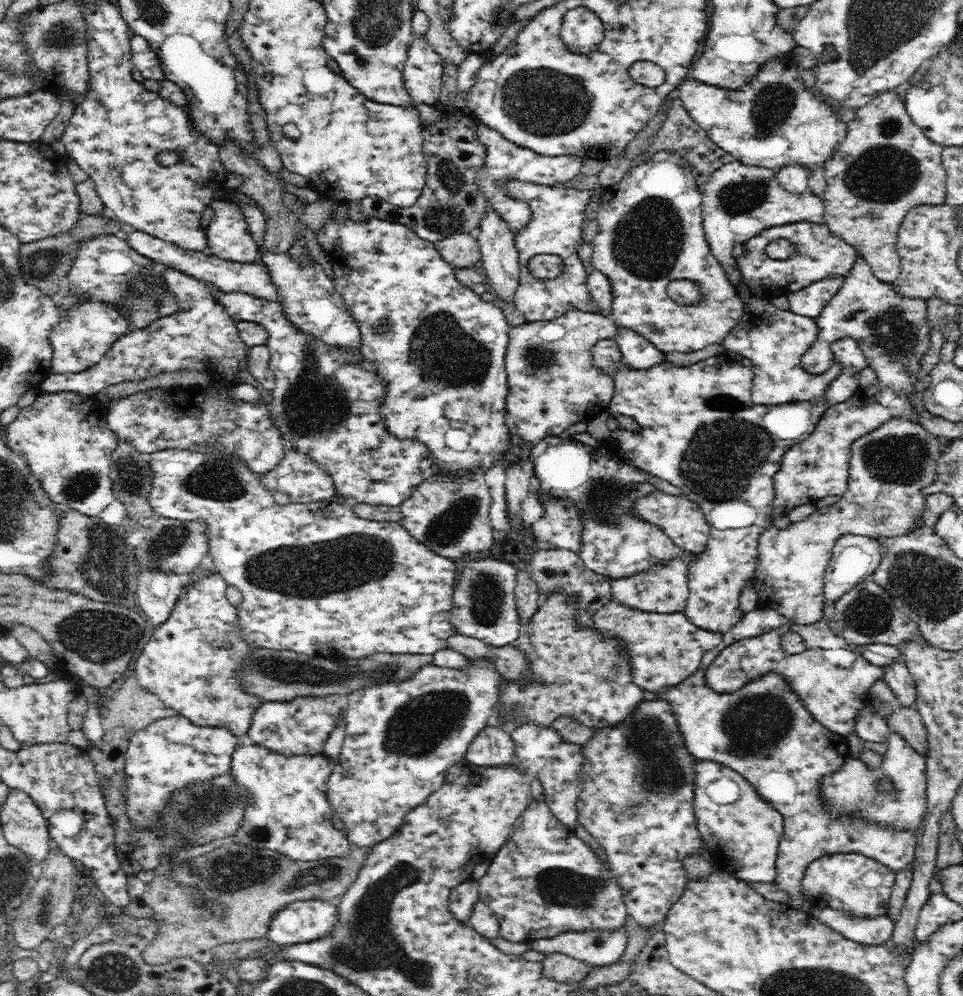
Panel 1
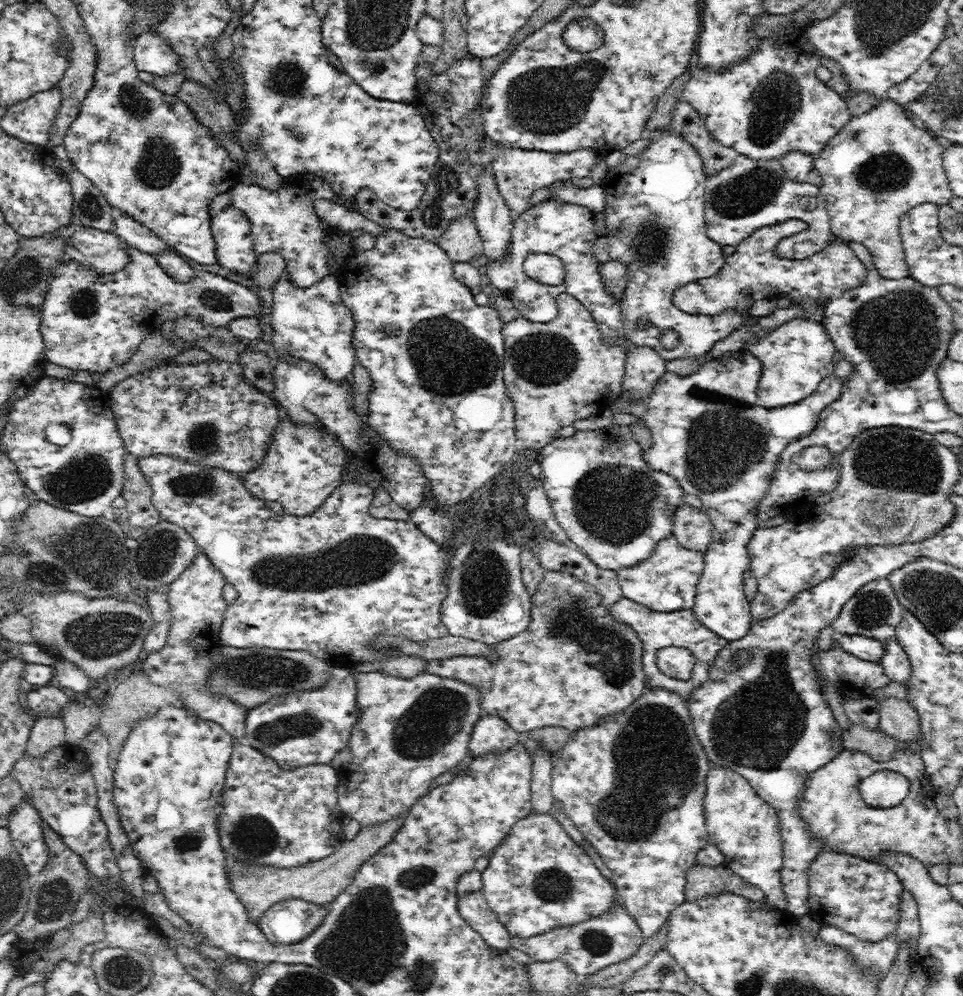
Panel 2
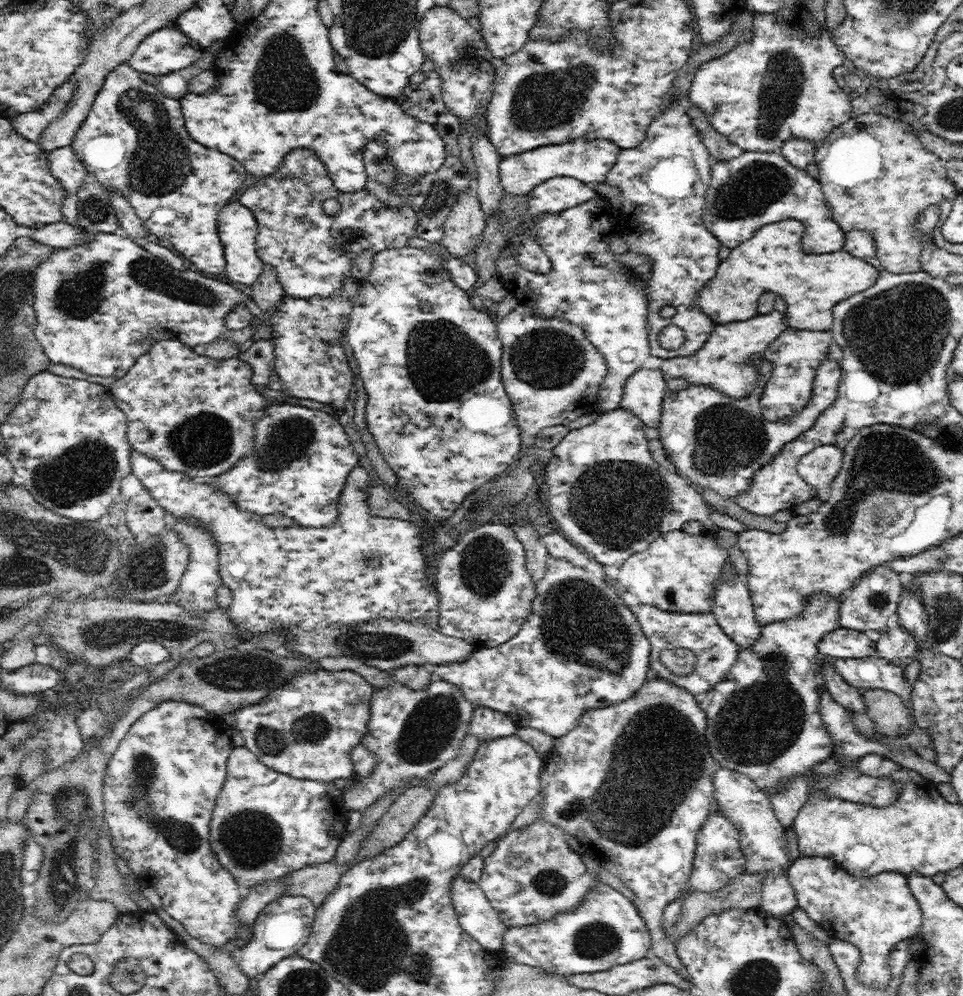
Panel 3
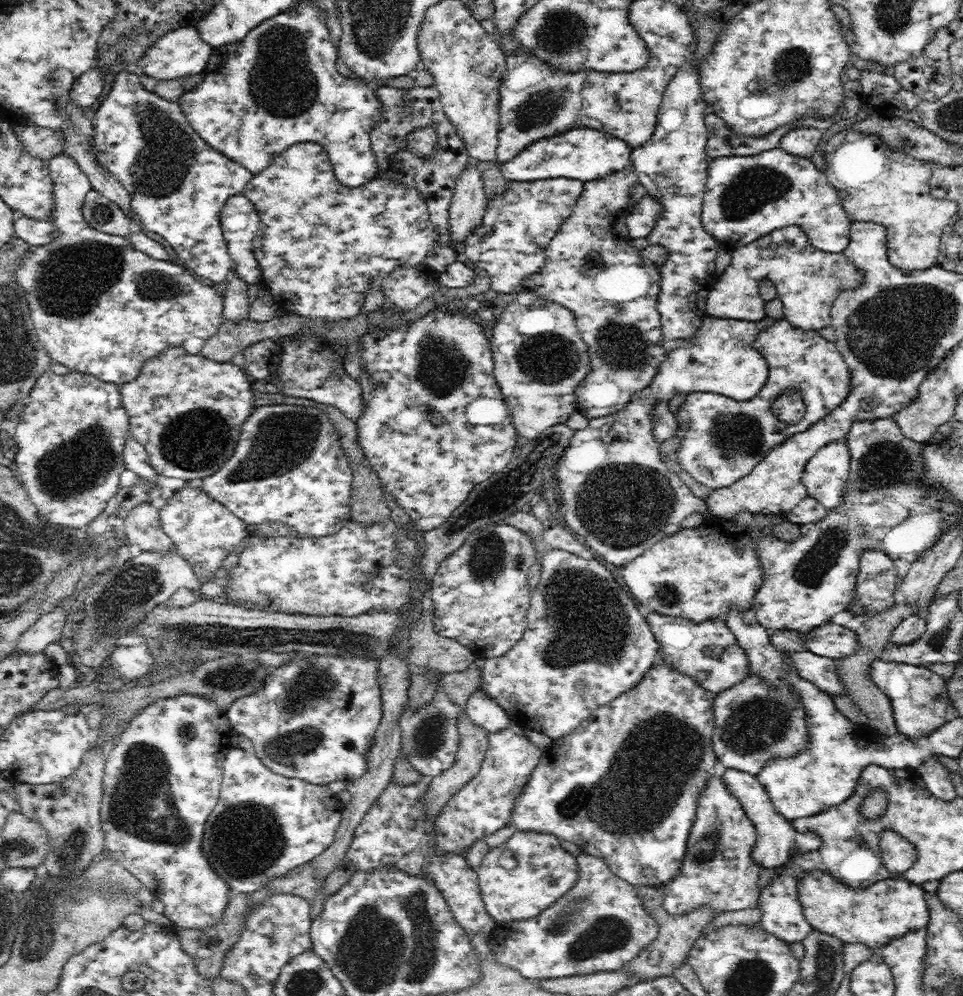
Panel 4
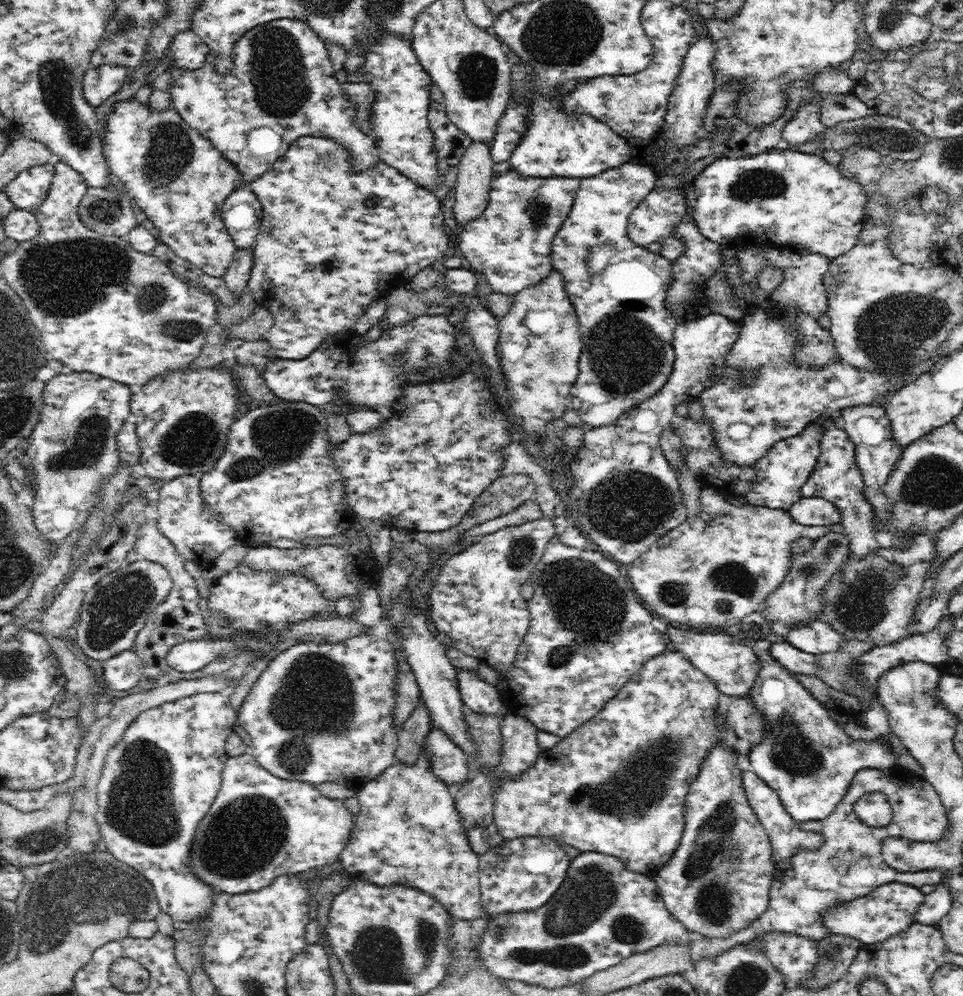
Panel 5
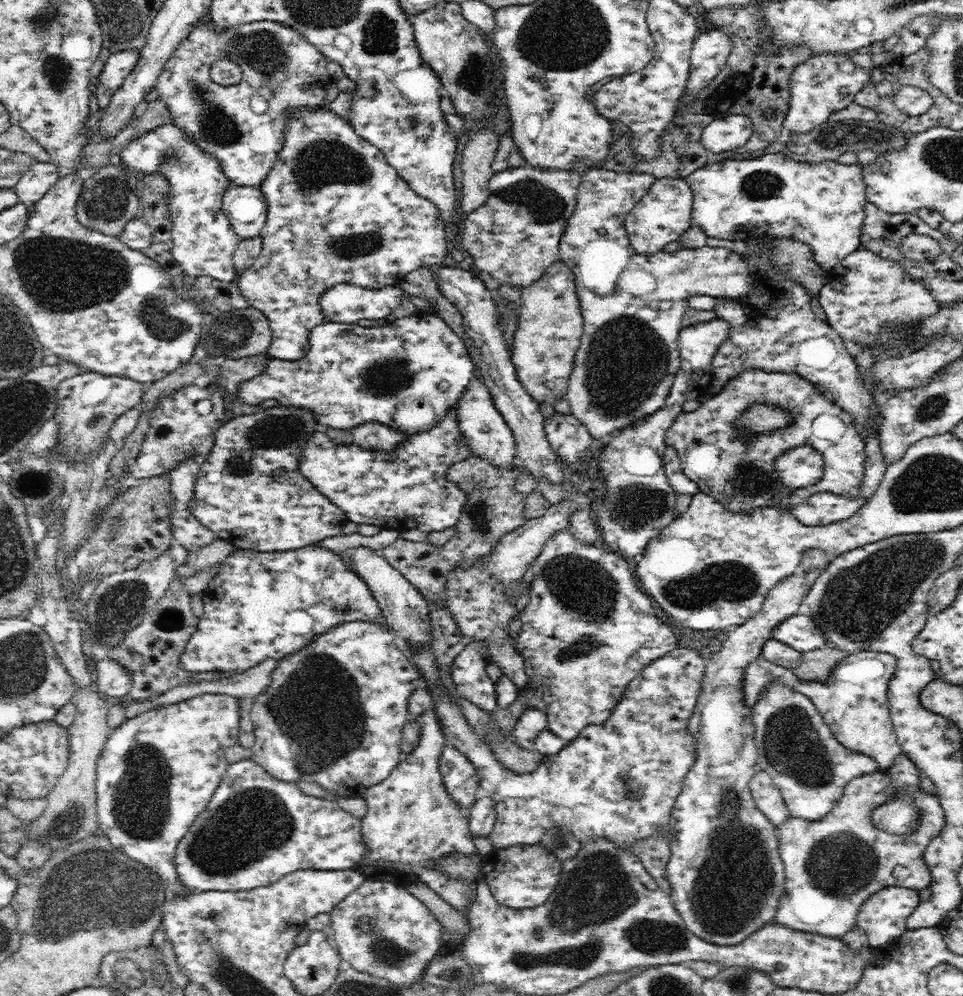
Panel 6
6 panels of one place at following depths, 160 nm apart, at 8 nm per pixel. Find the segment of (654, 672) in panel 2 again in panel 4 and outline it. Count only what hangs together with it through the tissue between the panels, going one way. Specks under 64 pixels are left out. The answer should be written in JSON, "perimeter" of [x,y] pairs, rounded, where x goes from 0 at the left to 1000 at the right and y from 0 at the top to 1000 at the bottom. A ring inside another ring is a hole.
{"perimeter":[[[681,613],[673,614],[670,621],[684,647],[682,663],[694,669],[694,672],[715,680],[737,698],[742,699],[777,679],[779,673],[775,654],[766,647],[752,621],[739,619],[722,623]]]}

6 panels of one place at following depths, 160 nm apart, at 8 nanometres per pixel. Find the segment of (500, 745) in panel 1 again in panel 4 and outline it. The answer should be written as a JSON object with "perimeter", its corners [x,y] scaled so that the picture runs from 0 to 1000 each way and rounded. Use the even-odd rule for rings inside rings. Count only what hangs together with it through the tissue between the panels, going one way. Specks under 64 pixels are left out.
{"perimeter":[[[497,693],[486,703],[483,717],[490,727],[503,731],[507,737],[524,735],[528,729],[534,726],[515,705],[499,698]]]}

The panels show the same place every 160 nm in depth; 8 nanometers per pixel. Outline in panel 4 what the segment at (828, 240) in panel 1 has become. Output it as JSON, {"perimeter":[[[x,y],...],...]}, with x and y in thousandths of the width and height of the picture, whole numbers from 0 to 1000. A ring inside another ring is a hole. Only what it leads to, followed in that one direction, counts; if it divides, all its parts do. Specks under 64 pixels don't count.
{"perimeter":[[[827,225],[806,229],[802,233],[794,234],[779,245],[764,249],[759,257],[756,269],[747,275],[734,297],[733,313],[741,319],[789,321],[794,316],[794,303],[789,297],[788,289],[793,281],[798,281],[806,288],[807,297],[812,302],[814,320],[825,330],[836,333],[850,333],[854,329],[864,328],[863,311],[866,301],[874,293],[885,292],[887,289],[893,288],[893,285],[896,285],[897,279],[899,279],[899,273],[886,265],[875,253],[866,254],[848,251],[846,247],[843,247],[835,231]]]}

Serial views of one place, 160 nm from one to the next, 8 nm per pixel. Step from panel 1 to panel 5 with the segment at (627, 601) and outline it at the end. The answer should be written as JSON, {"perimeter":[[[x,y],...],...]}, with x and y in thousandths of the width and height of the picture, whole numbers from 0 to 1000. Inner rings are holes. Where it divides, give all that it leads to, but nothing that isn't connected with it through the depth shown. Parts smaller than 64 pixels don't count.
{"perimeter":[[[729,489],[727,506],[729,513],[724,518],[714,519],[705,529],[693,534],[687,540],[683,541],[681,546],[677,546],[673,554],[669,554],[663,562],[653,568],[652,576],[658,590],[657,593],[663,598],[664,603],[672,608],[683,622],[694,620],[694,622],[709,629],[715,628],[730,631],[734,629],[748,630],[761,620],[771,622],[780,614],[788,612],[792,602],[814,582],[819,569],[819,554],[825,542],[829,542],[832,539],[845,542],[847,539],[854,538],[861,530],[872,531],[871,525],[866,528],[837,528],[829,526],[829,524],[823,522],[818,513],[810,512],[809,510],[781,509],[778,506],[764,509],[756,505],[749,494],[745,494],[737,489]]]}

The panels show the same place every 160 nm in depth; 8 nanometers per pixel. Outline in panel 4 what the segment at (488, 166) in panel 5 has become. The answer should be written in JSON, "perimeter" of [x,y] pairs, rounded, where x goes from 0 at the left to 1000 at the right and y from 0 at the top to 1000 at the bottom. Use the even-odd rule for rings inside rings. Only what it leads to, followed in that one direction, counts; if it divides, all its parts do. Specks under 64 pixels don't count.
{"perimeter":[[[489,162],[474,179],[474,188],[466,210],[468,245],[483,243],[501,225],[509,202],[504,196],[501,174]]]}

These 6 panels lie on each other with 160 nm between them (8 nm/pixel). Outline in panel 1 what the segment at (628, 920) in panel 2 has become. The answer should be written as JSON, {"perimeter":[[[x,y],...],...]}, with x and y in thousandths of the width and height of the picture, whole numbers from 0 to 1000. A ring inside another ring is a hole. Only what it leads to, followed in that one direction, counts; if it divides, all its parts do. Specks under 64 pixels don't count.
{"perimeter":[[[644,932],[640,936],[588,936],[573,942],[552,945],[550,949],[550,953],[563,956],[566,960],[586,956],[614,969],[625,971],[639,968],[648,958],[651,942],[647,932]]]}

